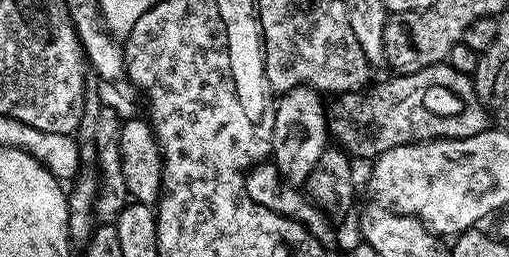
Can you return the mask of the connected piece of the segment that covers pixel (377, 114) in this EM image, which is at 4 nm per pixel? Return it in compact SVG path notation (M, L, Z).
M451 64L393 75L390 81L375 85L368 91L334 96L333 105L331 101L328 106L329 136L338 141L336 144L350 158L376 159L381 153L391 151L391 147L443 137L470 137L490 128L490 114L476 97L472 76L457 71Z

